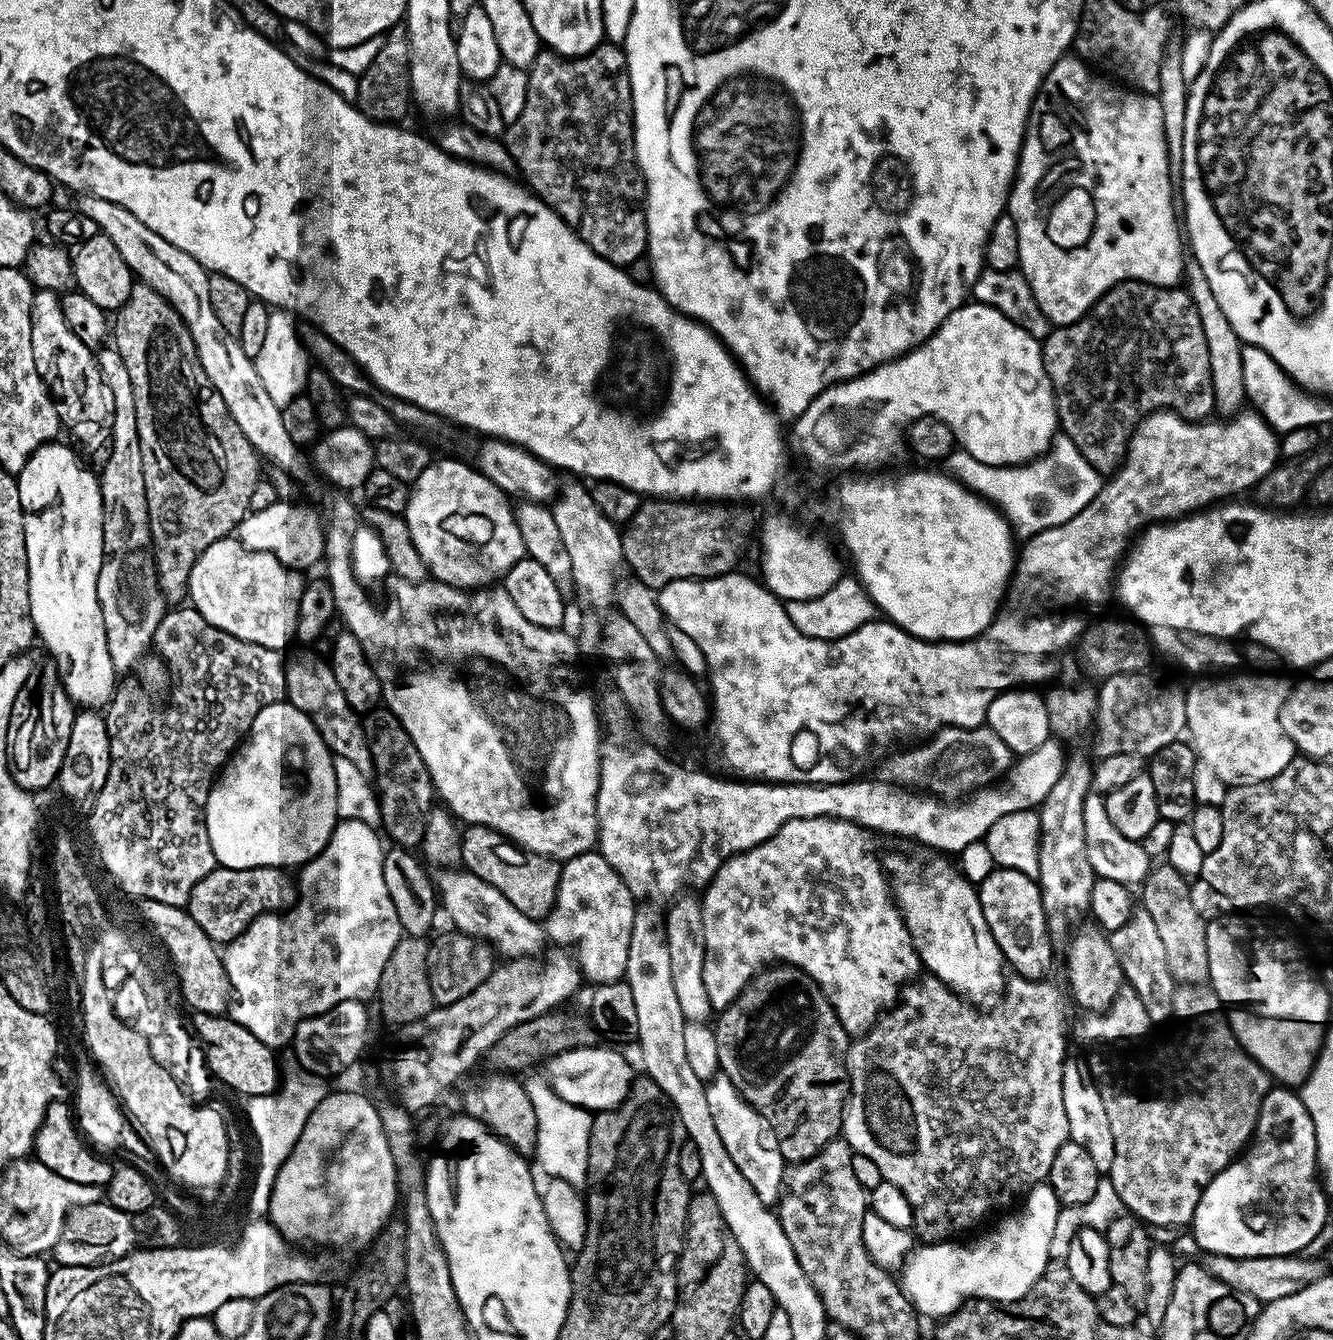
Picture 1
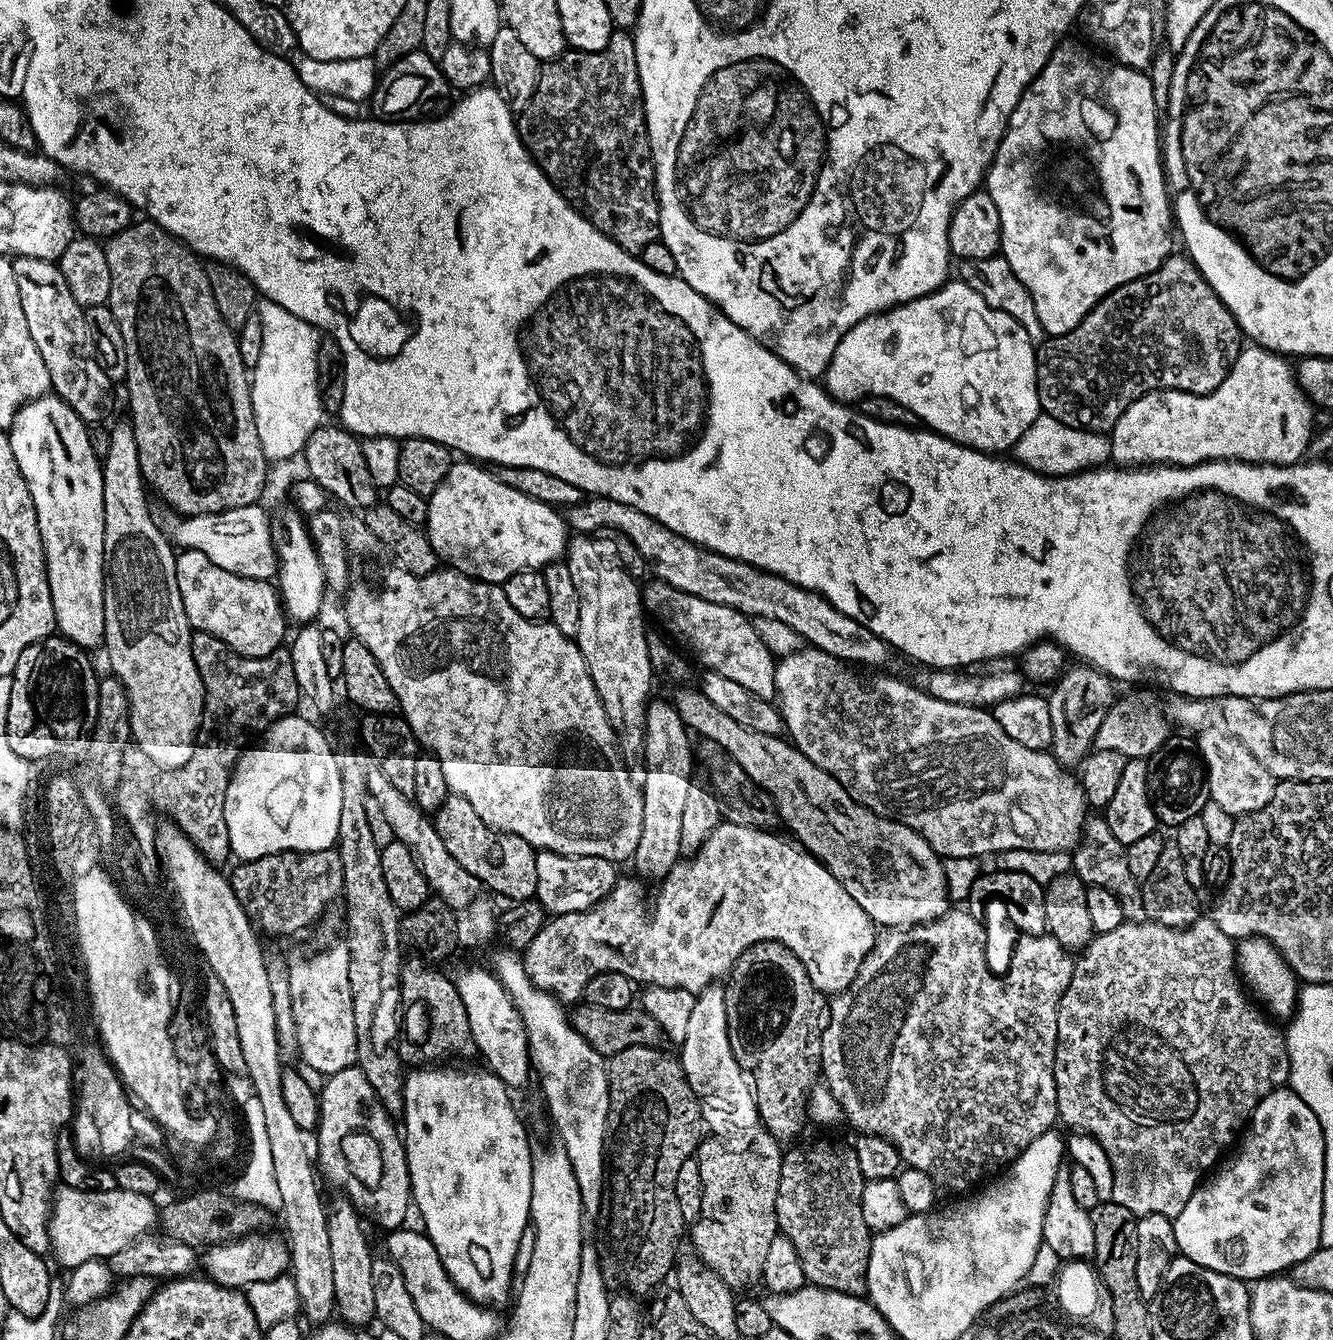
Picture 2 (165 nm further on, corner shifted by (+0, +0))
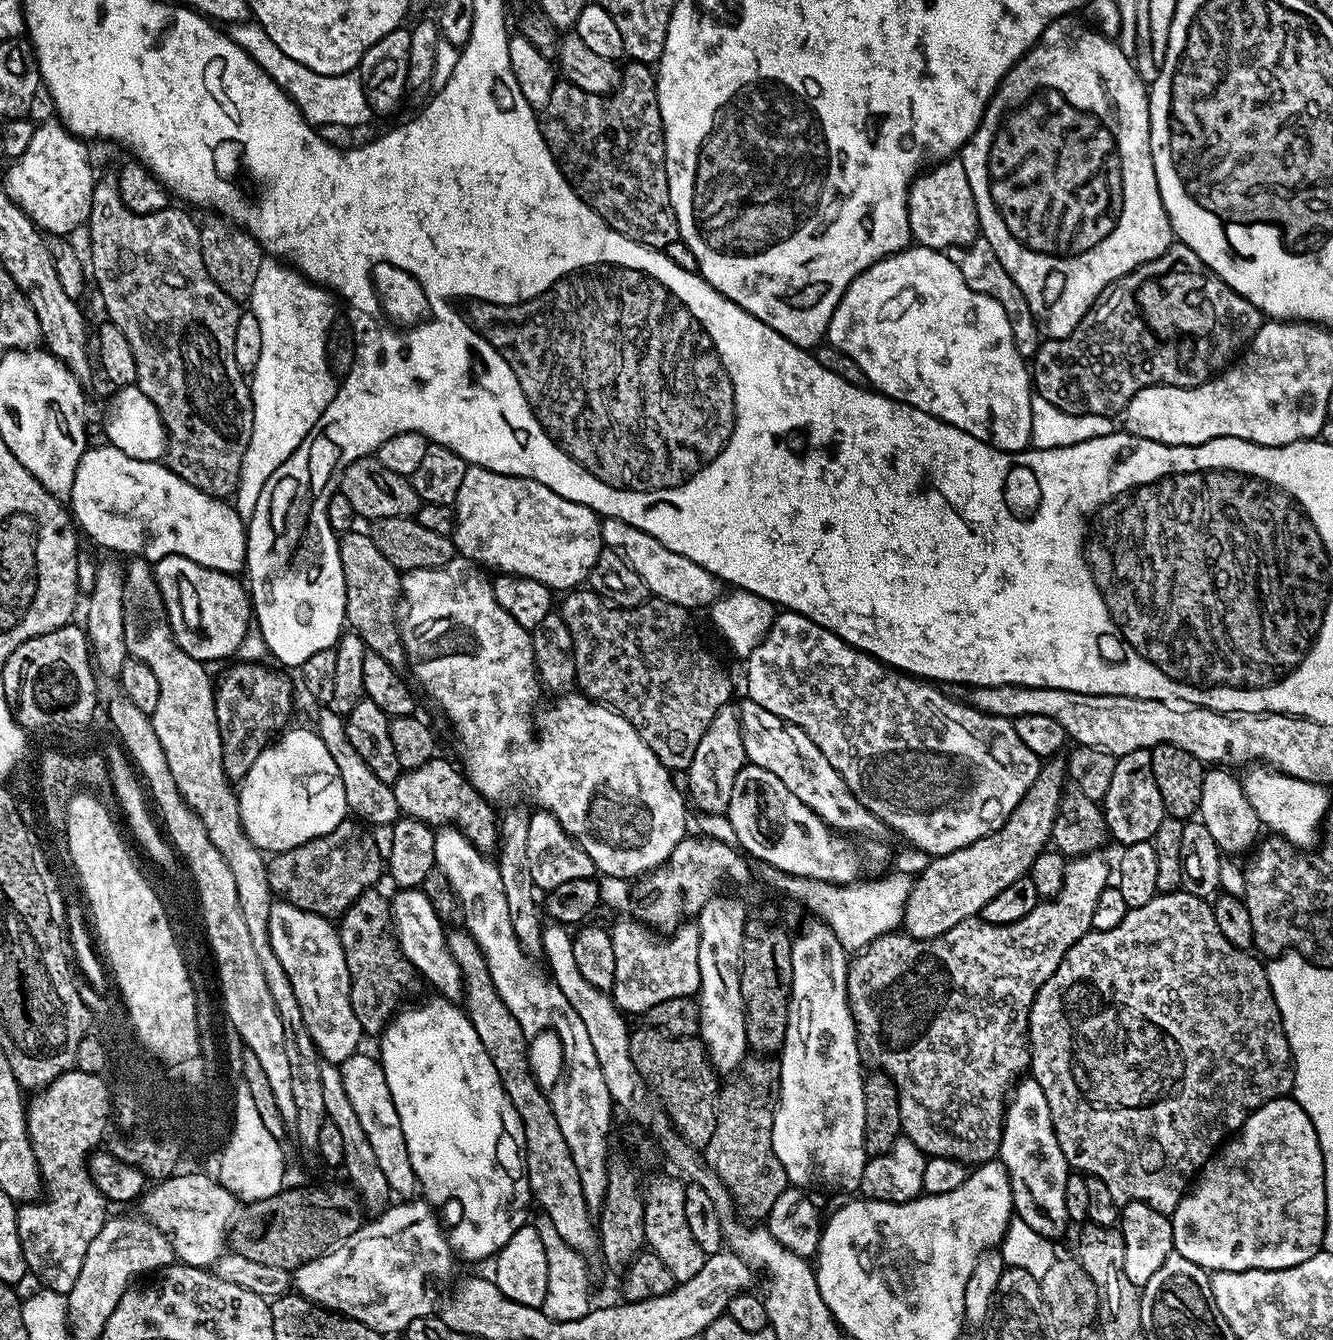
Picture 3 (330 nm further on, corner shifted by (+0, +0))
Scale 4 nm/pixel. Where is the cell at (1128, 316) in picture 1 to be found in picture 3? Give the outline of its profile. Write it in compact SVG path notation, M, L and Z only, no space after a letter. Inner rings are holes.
M1176 242L1158 258L1116 281L1066 338L1045 339L1031 357L1030 379L1035 395L1046 398L1058 410L1115 417L1143 388L1155 384L1196 388L1213 379L1247 349L1261 323L1262 313L1249 300L1226 286L1190 246Z

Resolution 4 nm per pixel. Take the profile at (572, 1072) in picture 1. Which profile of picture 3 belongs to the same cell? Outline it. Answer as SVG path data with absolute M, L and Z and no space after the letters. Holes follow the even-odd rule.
M397 889L391 897L393 933L399 943L403 956L421 976L436 989L445 1000L458 1002L463 999L464 979L461 968L449 952L448 939L444 922L430 905L423 889ZM395 894L395 896L394 896ZM444 927L444 928L443 928Z

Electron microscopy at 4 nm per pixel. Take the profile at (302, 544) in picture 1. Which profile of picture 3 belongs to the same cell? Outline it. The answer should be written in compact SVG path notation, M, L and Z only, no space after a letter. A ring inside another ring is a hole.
M111 446L104 448L89 447L78 462L78 470L74 472L74 482L72 483L72 491L70 493L70 512L74 517L75 523L78 525L79 531L84 532L97 544L100 548L109 548L109 553L120 554L116 552L129 552L127 555L132 558L143 558L149 562L155 562L167 555L181 555L184 558L190 558L191 561L200 563L204 567L213 568L216 571L227 572L231 574L240 574L245 571L246 550L248 549L248 530L245 520L236 513L235 507L227 499L217 498L206 494L202 490L198 490L198 486L190 486L190 482L186 482L182 478L178 478L178 474L174 474L167 463L160 460L139 461L136 458L130 458L124 454L122 450L118 450Z

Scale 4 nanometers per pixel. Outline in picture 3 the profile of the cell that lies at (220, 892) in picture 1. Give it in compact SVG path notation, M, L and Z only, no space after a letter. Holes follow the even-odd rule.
M346 818L330 834L305 844L285 847L267 861L268 884L277 897L289 900L298 910L339 918L367 888L377 887L386 872L385 857L378 854L371 831L361 821Z

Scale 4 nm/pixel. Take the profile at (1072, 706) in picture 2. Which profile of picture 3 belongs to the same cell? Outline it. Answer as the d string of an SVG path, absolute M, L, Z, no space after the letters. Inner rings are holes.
M1062 756L1049 757L1041 765L1030 790L1026 790L1018 806L1014 806L997 832L986 834L978 838L978 842L970 842L970 846L962 846L945 856L931 857L928 865L920 874L918 872L910 890L903 931L919 940L938 938L946 934L946 930L958 926L958 922L979 917L990 898L998 898L1006 886L1014 886L1014 882L1025 879L1031 873L1034 858L1049 847L1054 818L1061 800L1066 796L1066 779L1067 759Z

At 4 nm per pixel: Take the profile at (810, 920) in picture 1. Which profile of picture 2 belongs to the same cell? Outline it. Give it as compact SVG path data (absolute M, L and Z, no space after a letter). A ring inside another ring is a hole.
M721 822L710 834L710 838L706 838L706 842L698 851L691 853L690 858L681 859L668 871L662 881L664 889L661 890L660 897L656 900L656 913L652 917L646 912L644 892L640 884L642 882L637 877L634 879L623 875L617 877L611 891L594 907L547 919L537 937L531 940L522 954L525 970L531 978L531 982L564 1004L577 1003L583 997L585 986L590 978L594 978L599 973L608 972L625 974L635 984L666 989L685 989L693 994L699 994L727 977L731 973L732 967L738 962L738 958L750 946L754 946L758 942L773 940L784 944L800 959L802 966L806 966L806 974L810 974L810 982L814 982L814 986L819 992L825 994L845 992L846 989L852 987L854 978L860 972L862 962L876 944L878 925L875 920L868 917L866 910L862 910L862 906L858 906L858 902L854 902L854 898L850 898L850 894L844 889L842 882L838 878L834 878L834 874L830 874L828 867L814 853L807 852L791 835L779 836L778 833L779 831L767 828L751 828L748 825Z

